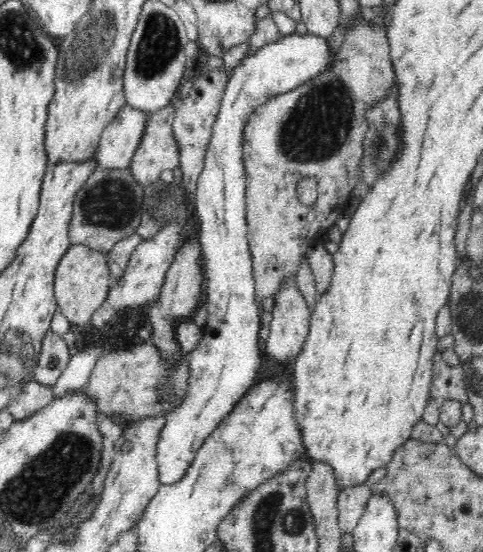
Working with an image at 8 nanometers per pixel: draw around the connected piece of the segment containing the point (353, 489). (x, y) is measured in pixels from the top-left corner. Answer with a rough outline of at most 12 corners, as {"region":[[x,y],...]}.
{"region":[[367,483],[339,489],[338,525],[352,534],[371,493]]}

